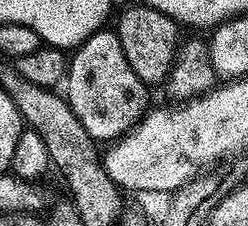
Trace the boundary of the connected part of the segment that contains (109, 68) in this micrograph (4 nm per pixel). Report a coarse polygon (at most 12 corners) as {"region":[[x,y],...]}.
{"region":[[119,34],[70,52],[65,98],[94,141],[147,114],[148,84]]}

